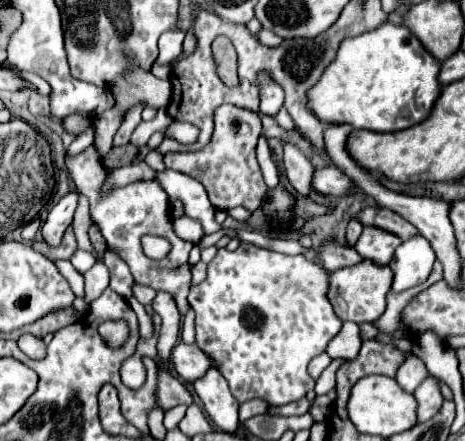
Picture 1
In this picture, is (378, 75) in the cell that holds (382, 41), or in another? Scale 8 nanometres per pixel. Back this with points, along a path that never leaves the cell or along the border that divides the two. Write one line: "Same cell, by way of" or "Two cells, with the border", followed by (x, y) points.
Same cell, by way of (379, 75)

